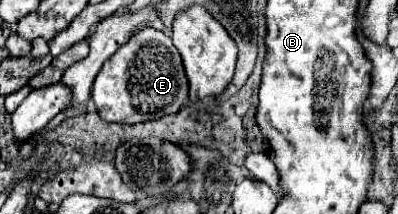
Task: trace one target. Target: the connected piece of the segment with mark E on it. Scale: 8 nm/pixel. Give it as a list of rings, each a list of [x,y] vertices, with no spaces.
[[[144,28],[132,36],[100,68],[92,86],[92,100],[100,118],[116,124],[138,124],[178,112],[188,100],[188,78],[170,36],[154,28]]]

